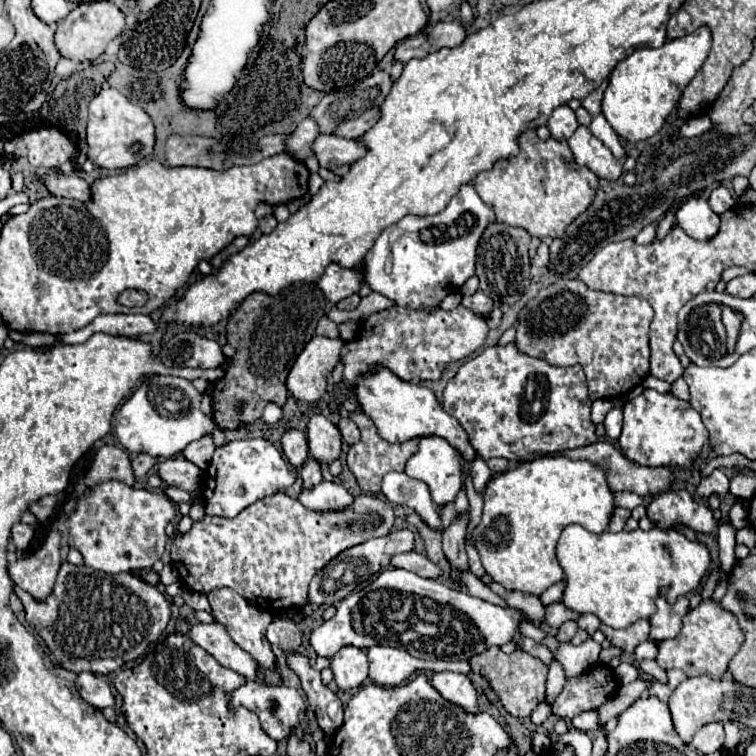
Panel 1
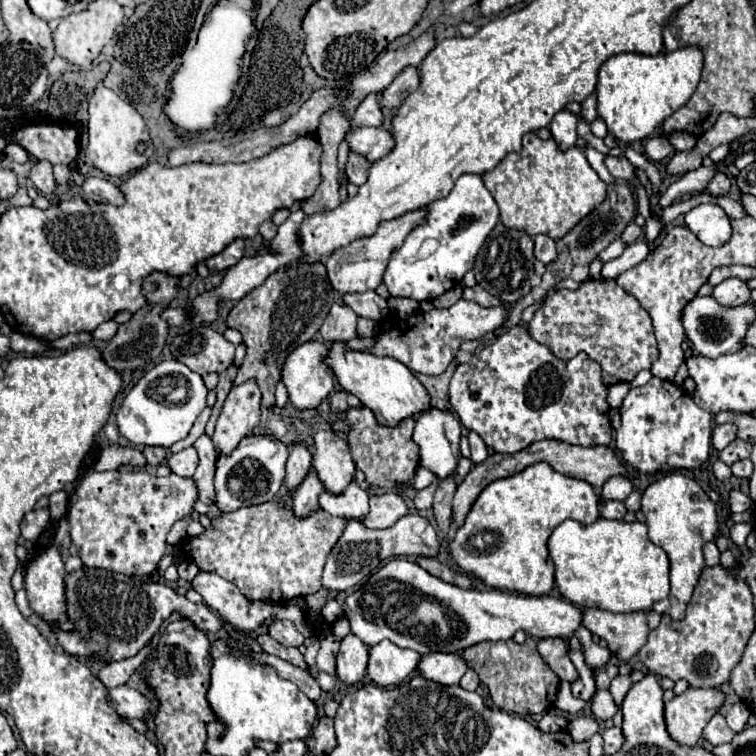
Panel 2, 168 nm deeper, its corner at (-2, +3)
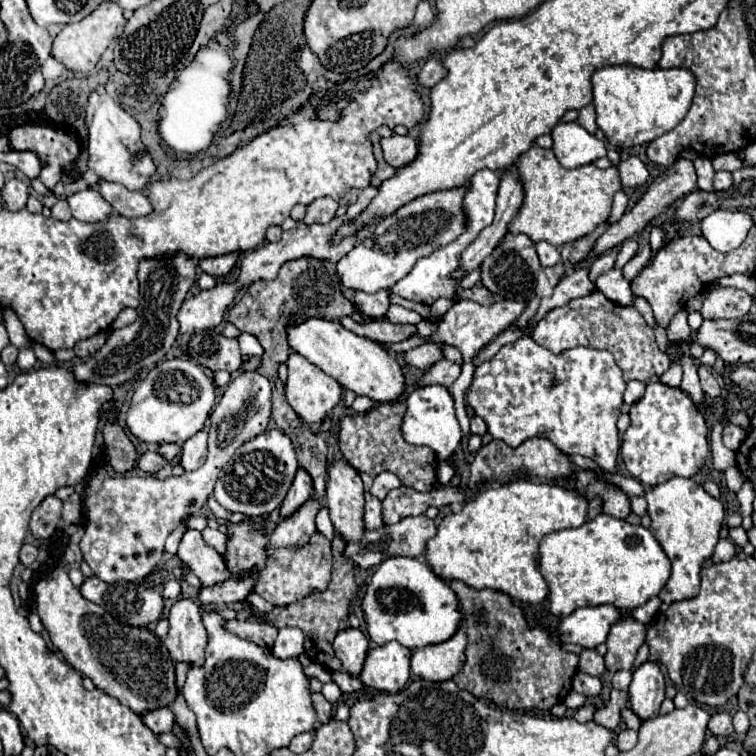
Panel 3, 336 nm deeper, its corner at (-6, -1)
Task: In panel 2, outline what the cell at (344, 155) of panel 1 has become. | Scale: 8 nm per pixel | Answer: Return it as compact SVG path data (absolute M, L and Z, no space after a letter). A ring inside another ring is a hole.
M356 128L352 134L346 136L350 150L366 156L370 162L384 158L392 152L392 134L384 128Z

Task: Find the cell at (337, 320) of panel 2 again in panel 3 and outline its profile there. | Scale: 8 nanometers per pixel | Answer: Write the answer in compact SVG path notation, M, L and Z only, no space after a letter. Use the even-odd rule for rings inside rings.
M344 316L340 318L340 324L362 336L362 338L368 338L368 340L374 340L378 344L384 344L384 342L400 342L400 340L406 340L416 328L414 326L400 326L400 324L392 324L390 320L376 320L376 322L370 322L370 324L358 324L354 322L352 318Z

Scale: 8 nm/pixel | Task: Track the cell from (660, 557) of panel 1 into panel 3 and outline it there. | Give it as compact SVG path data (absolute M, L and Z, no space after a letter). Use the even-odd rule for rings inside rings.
M600 514L580 528L546 534L540 540L540 572L550 586L550 612L574 612L592 604L632 612L660 594L672 564L650 530Z

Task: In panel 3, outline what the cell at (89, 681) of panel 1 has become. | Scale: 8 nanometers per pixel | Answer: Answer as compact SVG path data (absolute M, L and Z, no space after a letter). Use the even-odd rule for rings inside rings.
M162 706L162 708L156 708L156 710L150 710L150 712L144 712L140 714L142 722L154 732L154 734L162 734L162 732L170 732L172 730L172 724L174 724L174 714L168 706Z

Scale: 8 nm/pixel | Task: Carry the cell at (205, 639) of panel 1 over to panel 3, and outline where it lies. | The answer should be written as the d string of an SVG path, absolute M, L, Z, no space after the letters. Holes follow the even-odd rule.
M310 692L312 694L312 704L314 704L314 710L318 714L318 722L324 724L332 718L332 704L320 694L320 692Z

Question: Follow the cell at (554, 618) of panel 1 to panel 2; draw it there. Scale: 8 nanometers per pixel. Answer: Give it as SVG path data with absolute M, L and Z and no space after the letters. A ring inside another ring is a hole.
M584 610L584 626L608 642L608 650L622 662L628 662L648 638L646 612L614 614L606 610Z

